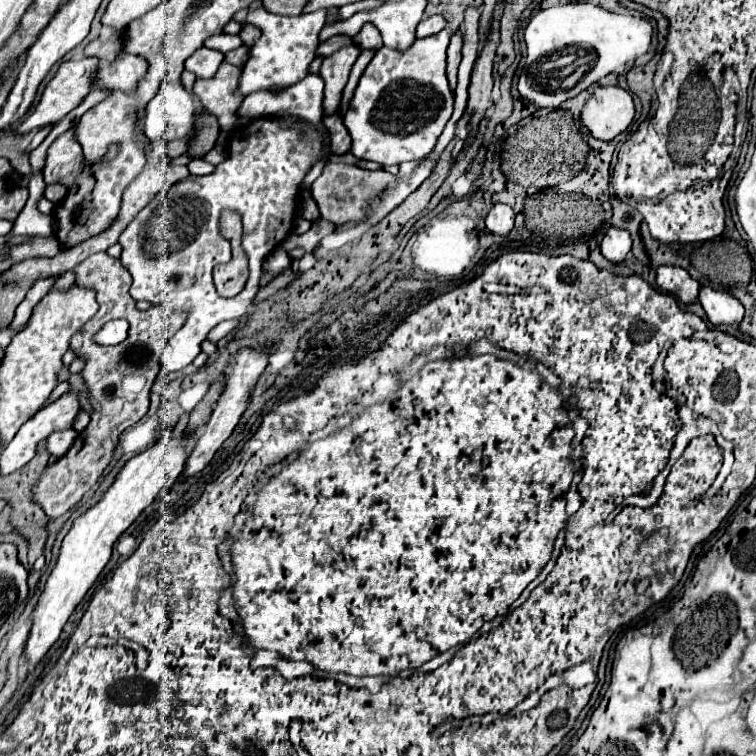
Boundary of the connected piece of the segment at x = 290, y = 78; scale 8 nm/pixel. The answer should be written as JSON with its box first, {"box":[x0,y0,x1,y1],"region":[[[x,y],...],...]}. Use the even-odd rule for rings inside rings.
{"box":[240,7,328,95],"region":[[[264,7],[248,11],[248,17],[244,19],[242,25],[252,25],[260,29],[260,37],[252,43],[250,59],[244,65],[240,77],[240,93],[248,95],[272,87],[290,87],[302,81],[316,53],[318,33],[326,25],[326,15],[328,15],[326,9],[318,9],[314,13],[298,15],[298,17],[278,17],[274,13],[268,13]]]}

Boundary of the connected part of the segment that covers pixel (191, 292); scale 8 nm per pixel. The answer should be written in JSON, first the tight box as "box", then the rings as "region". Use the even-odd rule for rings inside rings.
{"box":[118,117,324,371],"region":[[[262,117],[254,119],[246,127],[238,129],[228,145],[228,159],[216,167],[212,175],[206,177],[188,177],[176,185],[172,185],[168,191],[164,191],[158,197],[154,197],[122,231],[118,243],[122,245],[120,261],[132,275],[132,287],[130,297],[134,301],[150,301],[154,305],[168,303],[170,307],[178,311],[186,311],[188,319],[182,329],[178,329],[170,341],[168,351],[162,355],[162,367],[166,371],[180,371],[182,367],[190,365],[194,357],[200,353],[200,343],[206,339],[208,331],[228,319],[240,319],[248,313],[248,307],[252,305],[256,293],[260,291],[260,275],[262,275],[262,261],[272,253],[274,247],[278,247],[292,231],[294,215],[296,215],[296,195],[298,195],[298,183],[304,179],[304,175],[310,171],[310,167],[320,159],[324,137],[312,127],[308,127],[308,135],[302,137],[298,129],[284,127],[276,119]],[[222,209],[234,209],[242,215],[244,225],[244,237],[242,247],[250,259],[250,279],[244,287],[244,291],[238,297],[224,299],[216,293],[214,281],[212,281],[212,269],[214,265],[227,263],[231,259],[231,245],[226,239],[220,237],[218,231],[218,217]]]}

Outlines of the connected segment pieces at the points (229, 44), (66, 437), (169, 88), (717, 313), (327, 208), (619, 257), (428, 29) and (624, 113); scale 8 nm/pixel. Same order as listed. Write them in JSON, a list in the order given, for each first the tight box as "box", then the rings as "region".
[{"box":[204,35,242,53],"region":[[[212,35],[210,39],[204,41],[204,47],[210,47],[214,51],[220,51],[220,53],[228,53],[232,49],[238,49],[242,45],[242,39],[240,35]]]},{"box":[46,429,78,457],"region":[[[64,429],[64,431],[56,431],[50,439],[46,439],[46,451],[52,457],[62,457],[62,453],[66,453],[74,441],[78,433],[74,429]]]},{"box":[144,81,194,139],"region":[[[164,81],[156,97],[146,105],[144,133],[148,139],[180,139],[192,127],[194,95],[182,83]]]},{"box":[698,285,744,325],"region":[[[702,285],[698,301],[704,307],[708,321],[714,325],[720,325],[720,323],[738,325],[744,317],[742,303],[734,295],[730,295],[728,291],[720,291],[720,289],[712,289],[708,285]]]},{"box":[310,163,398,225],"region":[[[326,163],[322,175],[312,183],[310,191],[318,203],[322,219],[328,219],[336,225],[344,223],[358,223],[364,219],[366,211],[370,209],[372,201],[378,199],[378,195],[384,191],[386,185],[394,183],[398,177],[390,175],[386,171],[366,171],[356,165],[348,163]]]},{"box":[600,227,632,263],"region":[[[608,227],[604,233],[604,239],[600,243],[602,255],[612,263],[624,261],[626,255],[630,253],[630,247],[632,247],[630,233],[626,229],[618,229],[618,227]]]},{"box":[416,15,446,39],"region":[[[440,15],[428,17],[428,19],[420,21],[418,31],[416,31],[416,37],[418,37],[418,39],[430,37],[430,35],[434,35],[434,33],[440,33],[444,27],[446,27],[446,19],[444,19],[444,17],[440,17]]]},{"box":[580,87,634,141],"region":[[[596,87],[580,109],[580,125],[600,141],[612,141],[634,119],[634,101],[622,87]]]}]

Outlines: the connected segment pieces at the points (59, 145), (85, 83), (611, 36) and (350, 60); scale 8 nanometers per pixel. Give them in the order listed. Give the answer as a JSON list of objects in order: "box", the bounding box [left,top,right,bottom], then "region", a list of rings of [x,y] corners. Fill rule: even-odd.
[{"box":[42,129,82,187],"region":[[[70,129],[48,147],[42,177],[46,183],[62,183],[68,187],[82,171],[82,163],[82,147],[74,141],[74,130]]]},{"box":[14,57,98,135],"region":[[[82,57],[82,59],[72,59],[72,61],[64,61],[56,75],[48,81],[44,93],[42,93],[42,99],[38,101],[38,105],[34,107],[32,115],[28,115],[16,129],[14,133],[18,135],[24,135],[24,133],[30,133],[34,129],[40,129],[40,127],[46,127],[46,125],[56,125],[64,115],[68,115],[74,107],[78,107],[78,103],[88,95],[90,91],[90,83],[94,79],[94,71],[96,71],[96,65],[98,65],[98,59],[96,57]]]},{"box":[518,1,652,109],"region":[[[570,1],[532,15],[524,29],[524,41],[526,59],[518,77],[520,99],[556,109],[620,65],[642,57],[652,41],[652,25],[640,17],[604,11],[588,1]]]},{"box":[318,43,362,115],"region":[[[352,43],[352,45],[346,45],[346,47],[334,51],[332,55],[324,57],[320,71],[318,71],[326,83],[324,101],[322,101],[322,115],[334,113],[338,109],[340,99],[342,99],[342,91],[344,91],[348,77],[350,77],[350,69],[360,53],[362,53],[362,47]]]}]

